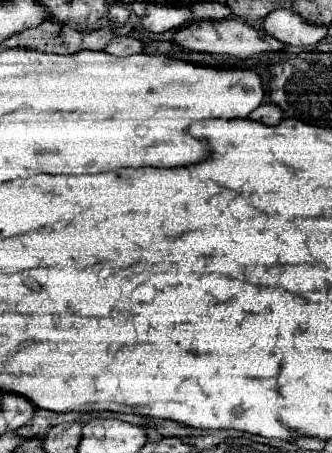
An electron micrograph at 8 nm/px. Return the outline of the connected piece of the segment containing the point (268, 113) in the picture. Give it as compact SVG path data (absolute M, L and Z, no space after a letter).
M263 104L261 108L253 110L253 112L249 114L249 118L255 120L255 122L261 122L261 124L267 124L267 126L275 126L275 124L281 122L283 112L281 112L281 108L277 108L275 104Z

